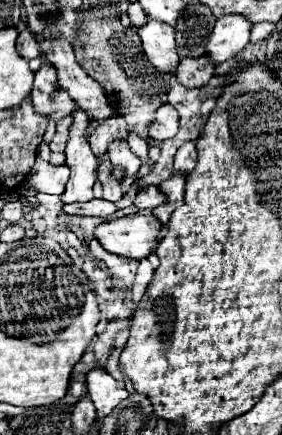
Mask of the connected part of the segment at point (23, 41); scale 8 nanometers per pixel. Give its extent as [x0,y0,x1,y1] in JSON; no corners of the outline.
[17,28,41,60]

